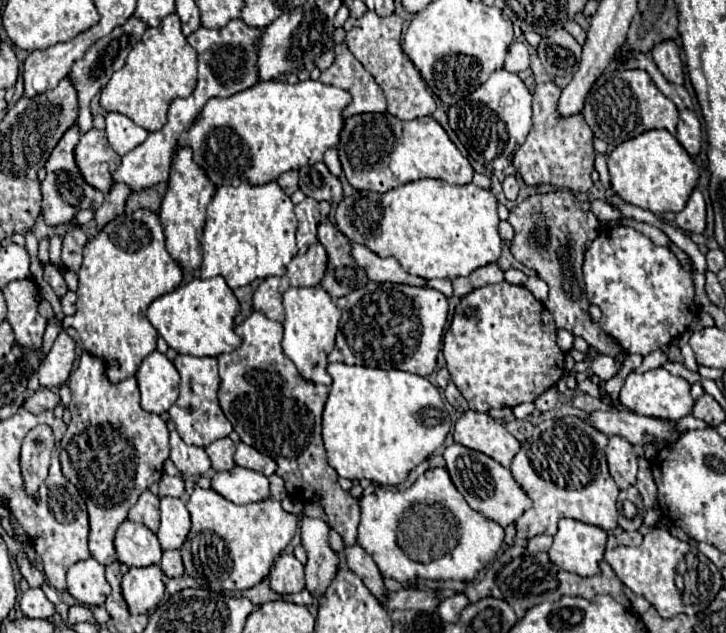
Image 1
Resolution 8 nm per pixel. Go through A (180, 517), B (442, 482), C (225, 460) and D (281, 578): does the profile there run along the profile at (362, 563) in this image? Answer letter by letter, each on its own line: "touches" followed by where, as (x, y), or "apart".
A: apart
B: touches (372, 559)
C: apart
D: apart

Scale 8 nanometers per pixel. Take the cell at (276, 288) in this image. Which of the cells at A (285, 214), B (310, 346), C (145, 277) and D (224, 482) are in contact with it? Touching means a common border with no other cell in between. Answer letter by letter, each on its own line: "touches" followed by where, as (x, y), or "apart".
A: touches (275, 276)
B: touches (283, 305)
C: apart
D: apart

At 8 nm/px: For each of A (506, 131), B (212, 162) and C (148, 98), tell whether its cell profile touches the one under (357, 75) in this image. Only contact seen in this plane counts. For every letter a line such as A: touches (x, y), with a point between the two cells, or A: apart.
A: apart
B: touches (340, 89)
C: apart

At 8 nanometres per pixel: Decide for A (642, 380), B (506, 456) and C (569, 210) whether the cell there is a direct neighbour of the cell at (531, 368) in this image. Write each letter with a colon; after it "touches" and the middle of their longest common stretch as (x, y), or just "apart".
A: apart
B: touches (477, 411)
C: touches (551, 314)

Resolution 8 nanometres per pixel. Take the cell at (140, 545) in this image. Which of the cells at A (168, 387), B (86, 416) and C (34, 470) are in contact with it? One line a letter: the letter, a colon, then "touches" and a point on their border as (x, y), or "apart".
A: apart
B: touches (114, 538)
C: apart

